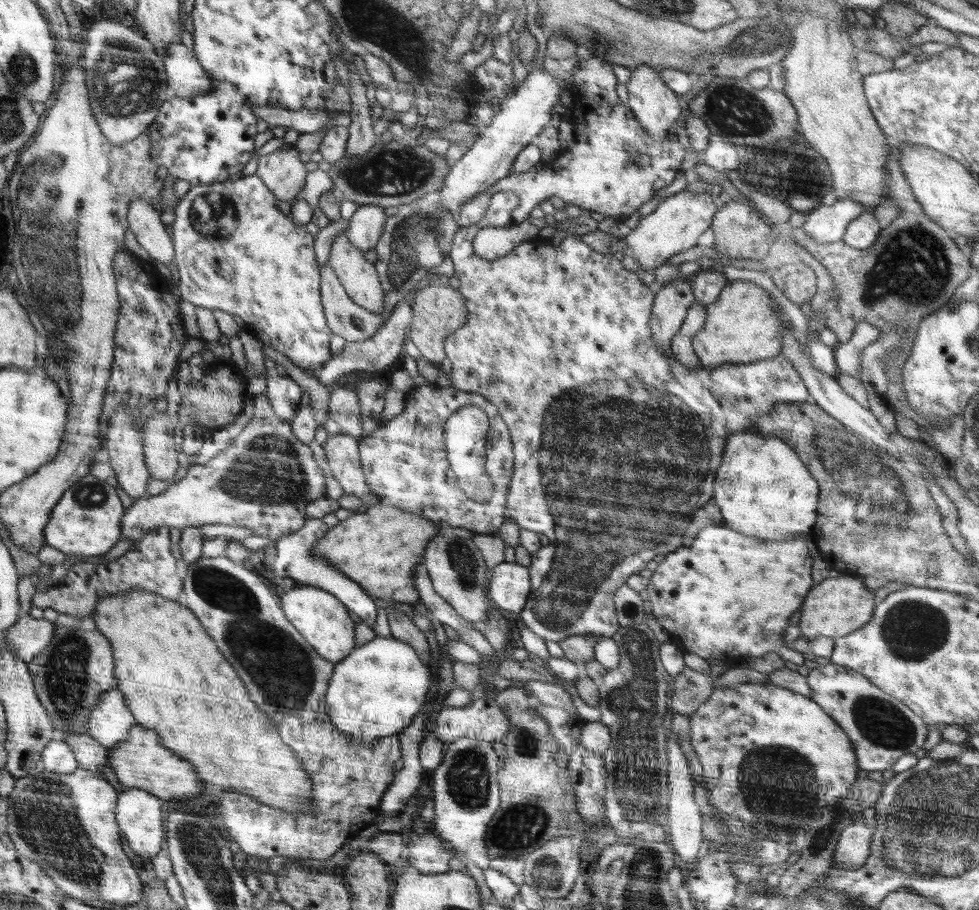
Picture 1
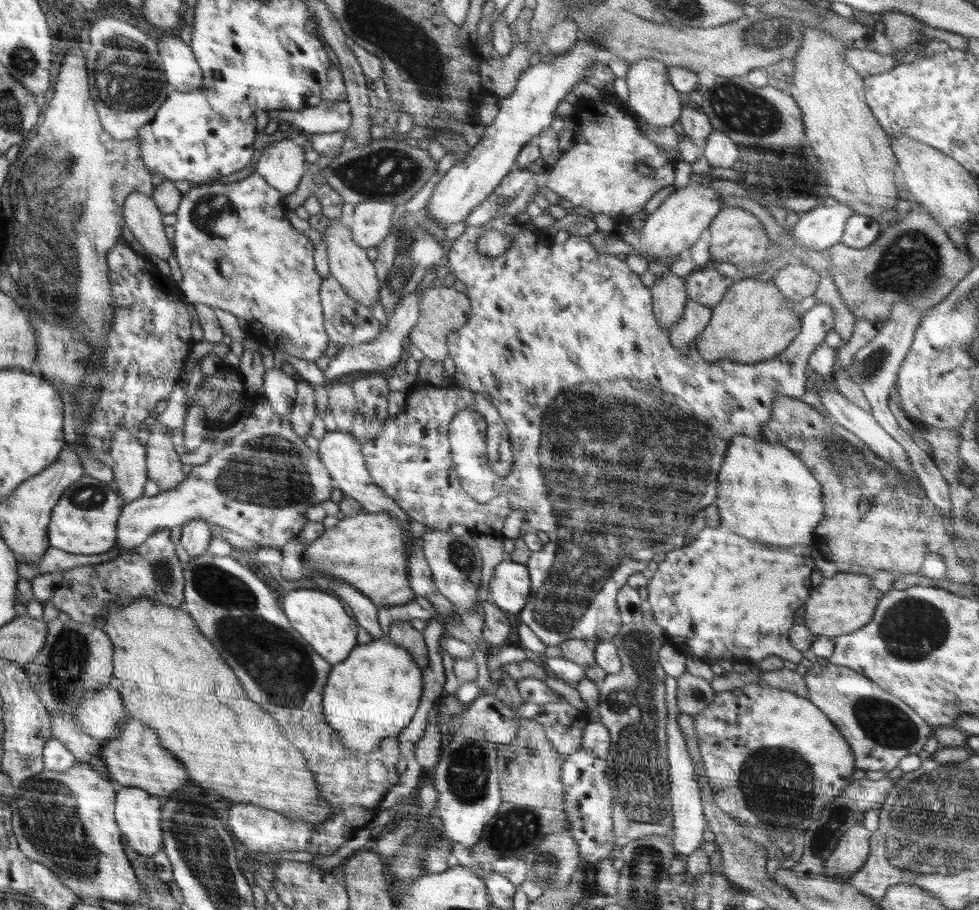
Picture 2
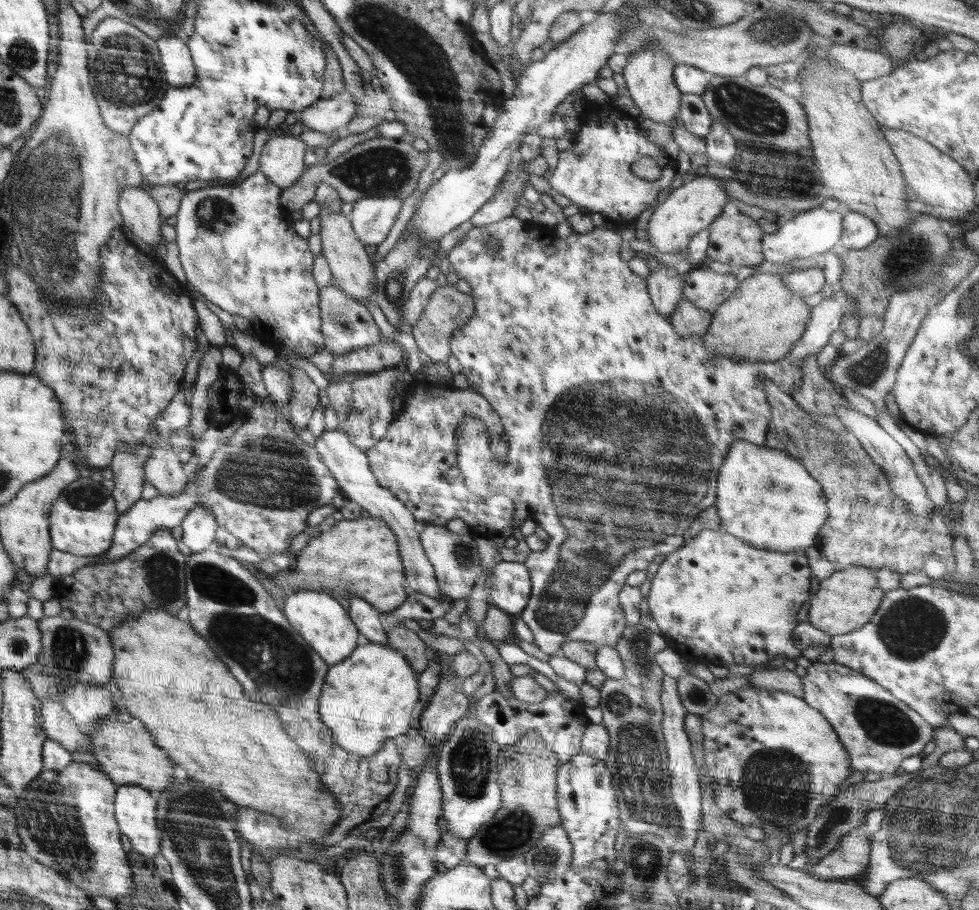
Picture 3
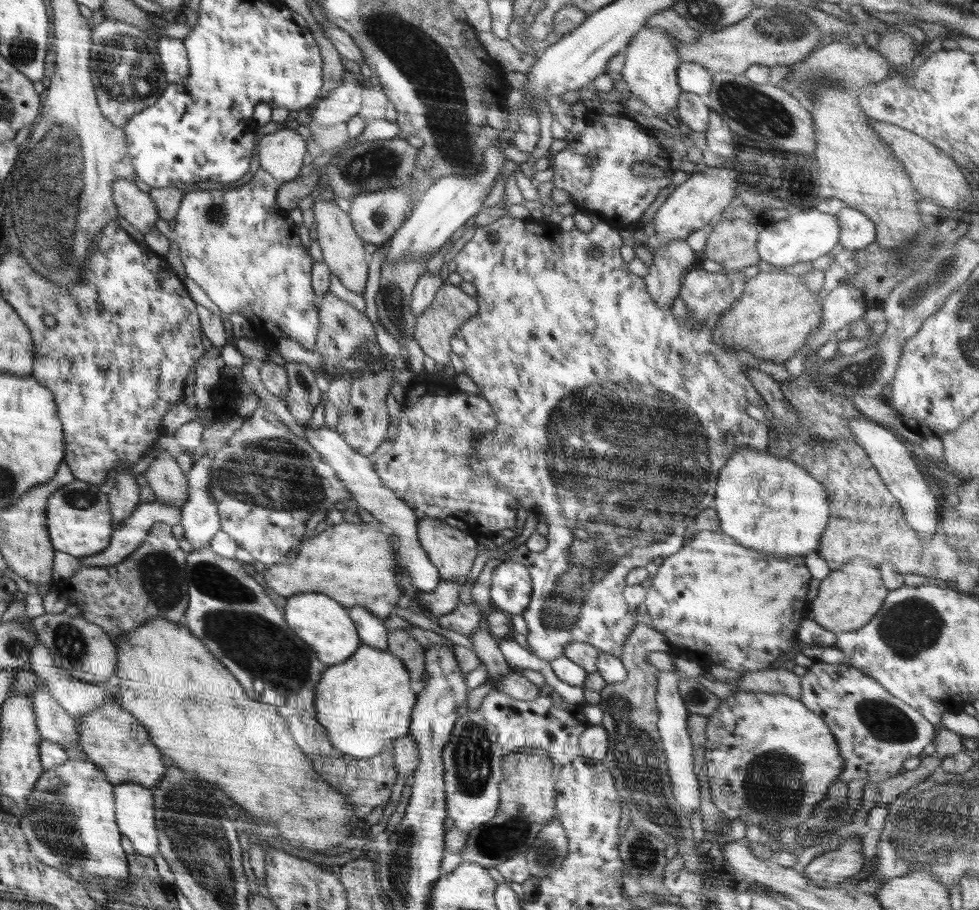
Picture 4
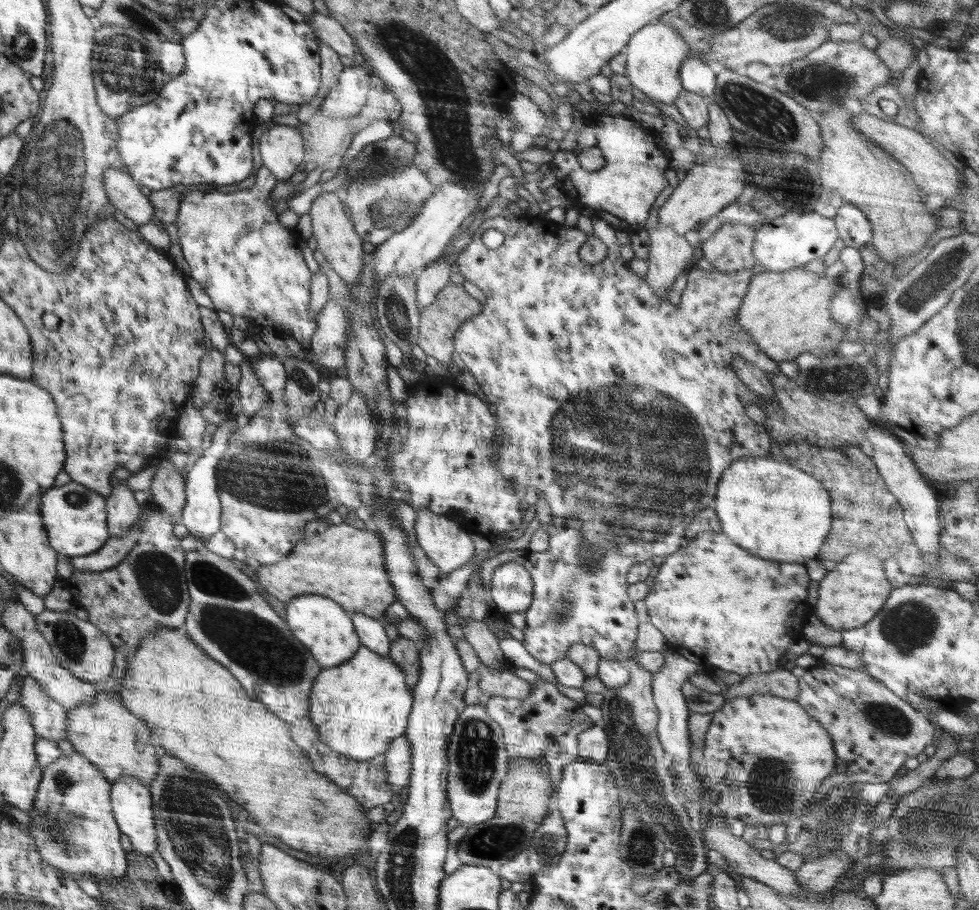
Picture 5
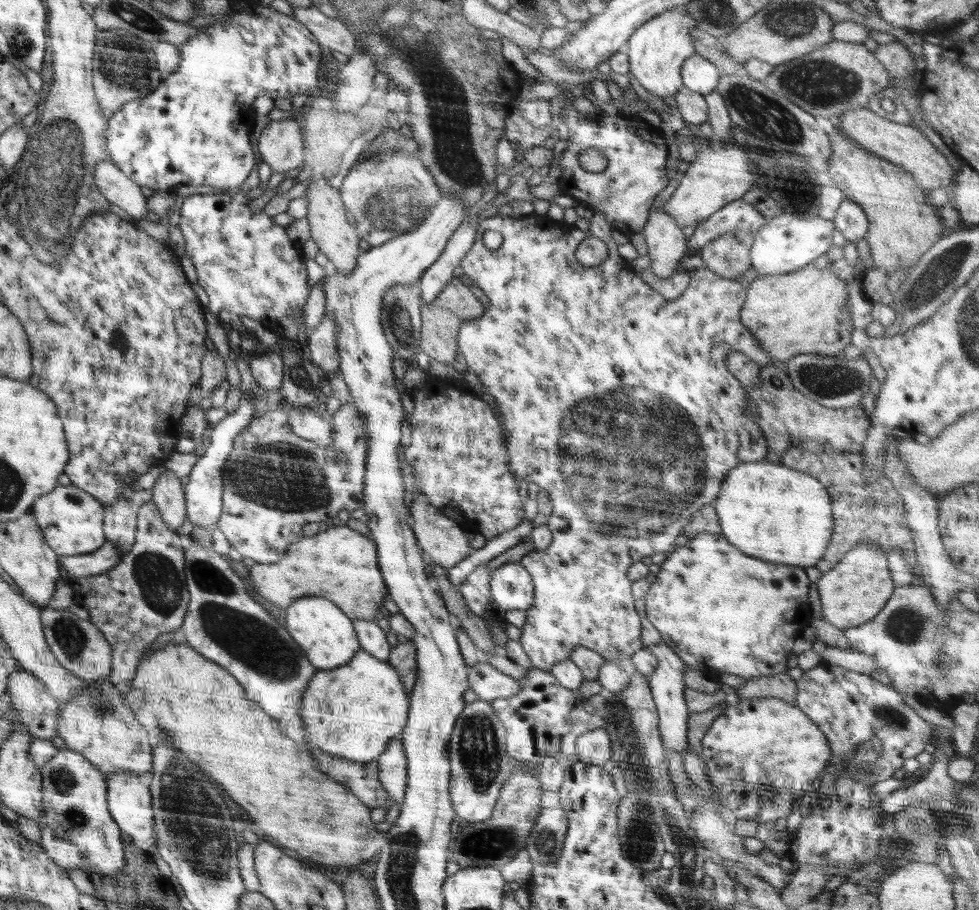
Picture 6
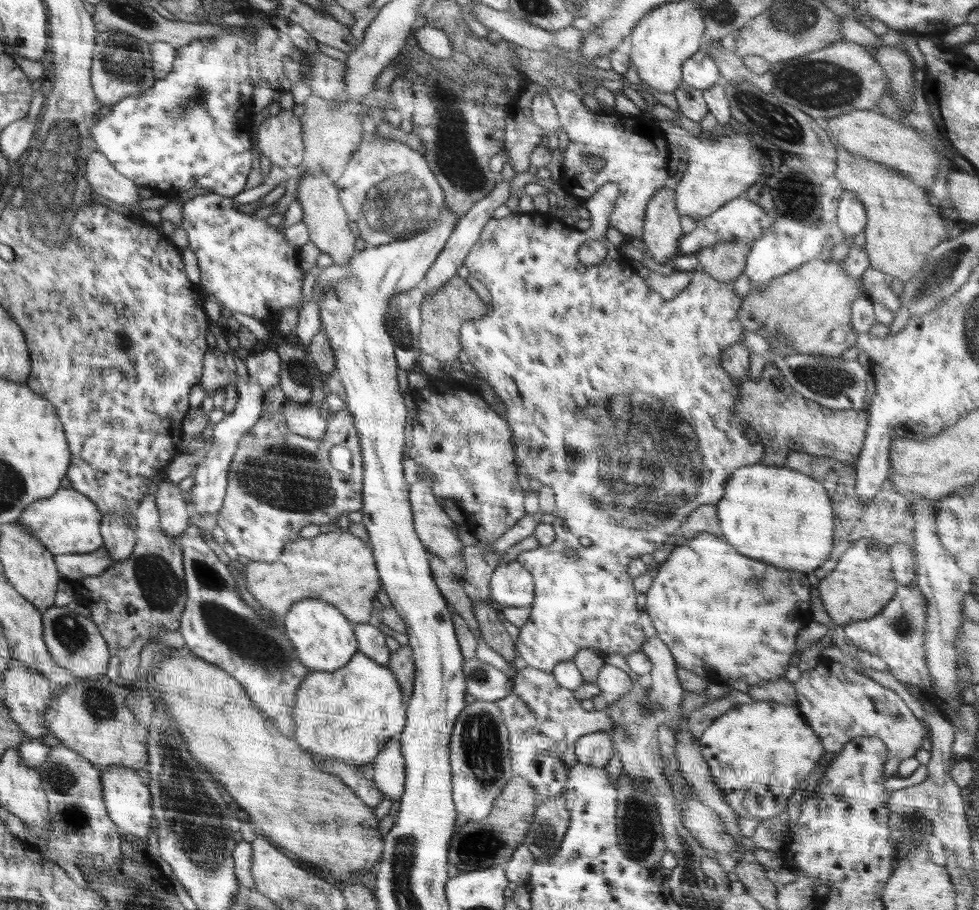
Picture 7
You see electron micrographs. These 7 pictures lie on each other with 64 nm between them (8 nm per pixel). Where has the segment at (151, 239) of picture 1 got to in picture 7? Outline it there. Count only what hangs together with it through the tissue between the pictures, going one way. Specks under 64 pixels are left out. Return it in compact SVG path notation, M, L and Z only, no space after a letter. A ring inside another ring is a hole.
M100 152L89 157L85 176L94 192L116 204L126 206L132 215L142 217L143 211L138 207L140 196L137 184L120 174L120 171L114 168Z

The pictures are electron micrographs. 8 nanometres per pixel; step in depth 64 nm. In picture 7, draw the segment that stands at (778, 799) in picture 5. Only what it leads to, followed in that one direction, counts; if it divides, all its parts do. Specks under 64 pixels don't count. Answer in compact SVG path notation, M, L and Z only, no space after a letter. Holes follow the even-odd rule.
M755 701L754 704L739 704L719 716L702 732L698 740L701 753L714 784L722 790L726 802L740 818L757 818L760 821L779 816L787 809L788 798L808 779L810 772L818 766L825 750L820 737L806 717L796 707L785 706L775 701Z

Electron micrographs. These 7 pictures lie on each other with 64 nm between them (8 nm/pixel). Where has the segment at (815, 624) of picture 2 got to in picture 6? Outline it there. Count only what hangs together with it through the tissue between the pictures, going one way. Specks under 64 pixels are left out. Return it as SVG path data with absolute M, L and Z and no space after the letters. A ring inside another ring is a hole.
M858 544L858 548L854 548L852 552L846 552L846 556L838 561L835 568L822 575L817 584L825 621L844 630L865 624L880 613L896 588L888 572L884 554L886 553L878 544Z

